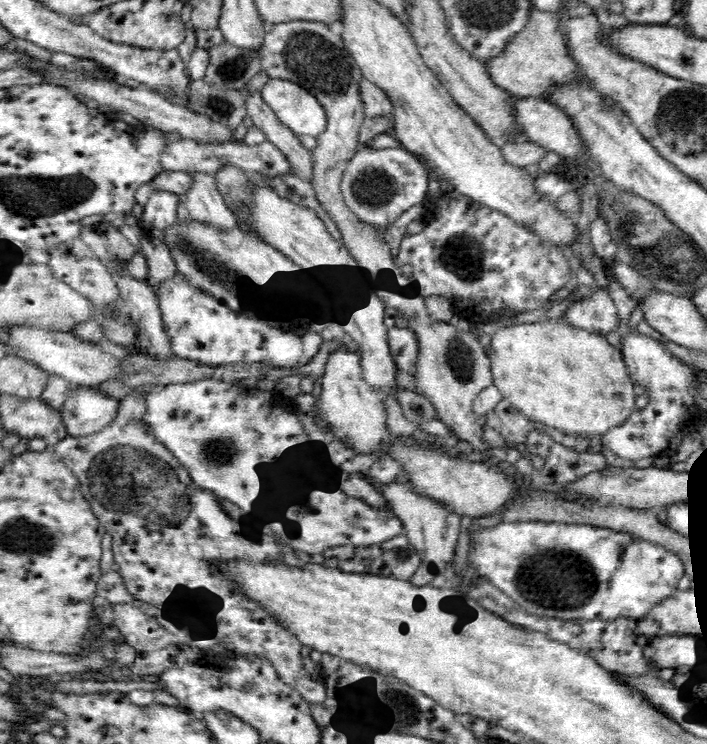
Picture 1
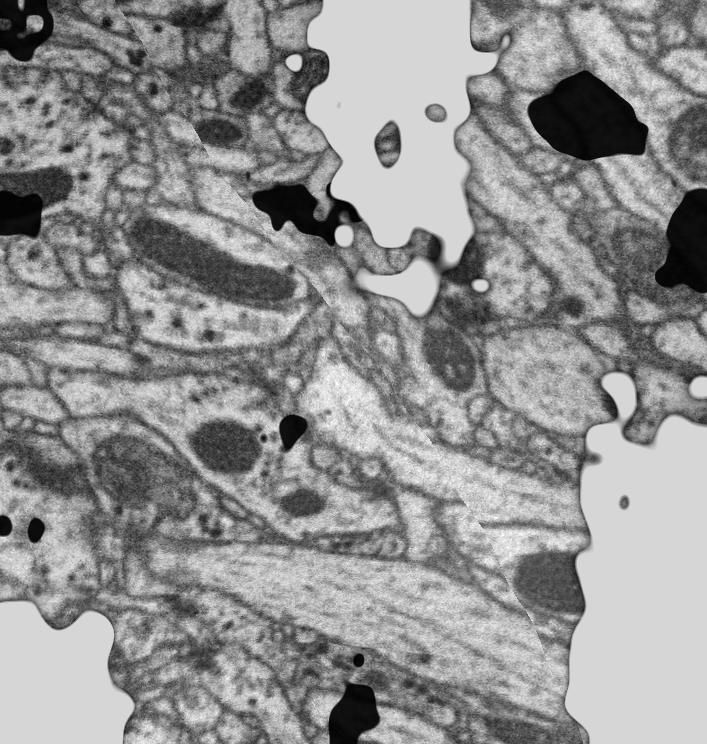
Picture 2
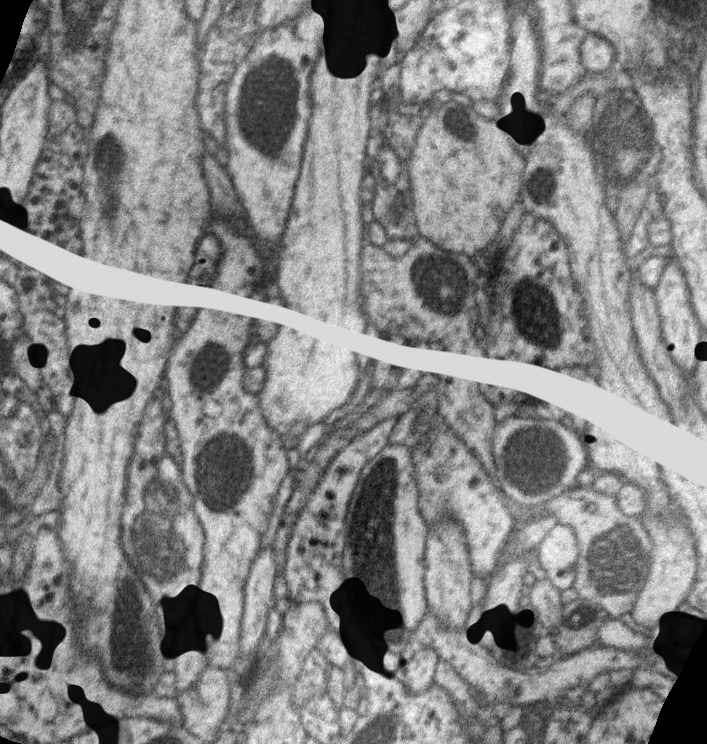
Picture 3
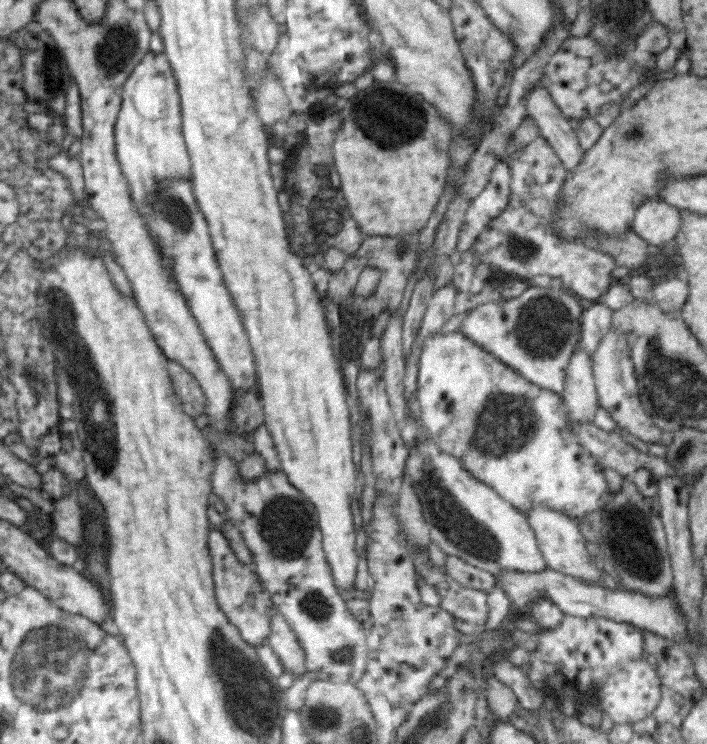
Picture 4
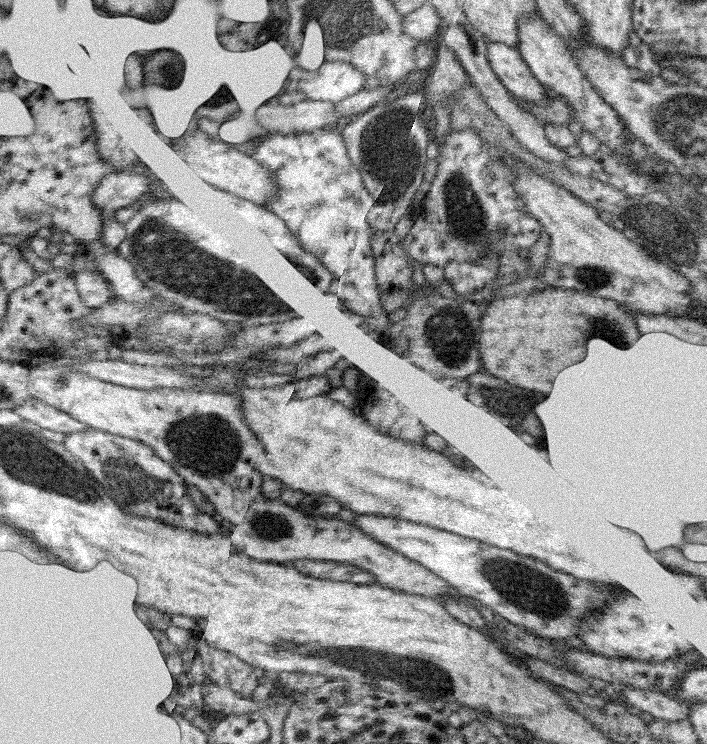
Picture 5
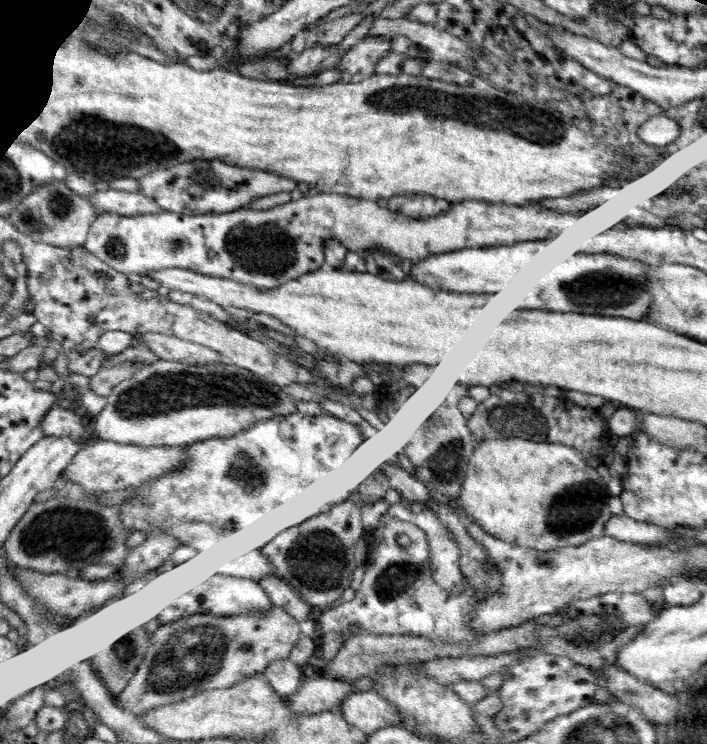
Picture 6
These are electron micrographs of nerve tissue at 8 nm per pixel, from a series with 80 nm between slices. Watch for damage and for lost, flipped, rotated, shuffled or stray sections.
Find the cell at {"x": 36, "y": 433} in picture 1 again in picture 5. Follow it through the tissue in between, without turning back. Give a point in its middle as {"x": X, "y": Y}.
{"x": 48, "y": 418}

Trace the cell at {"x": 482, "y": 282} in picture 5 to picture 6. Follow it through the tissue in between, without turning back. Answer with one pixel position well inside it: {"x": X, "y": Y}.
{"x": 445, "y": 565}

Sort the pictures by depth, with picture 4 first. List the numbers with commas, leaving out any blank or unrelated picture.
4, 6, 5, 3, 2, 1

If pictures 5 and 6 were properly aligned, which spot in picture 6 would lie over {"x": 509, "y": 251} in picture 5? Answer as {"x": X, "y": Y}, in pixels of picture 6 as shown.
{"x": 463, "y": 559}

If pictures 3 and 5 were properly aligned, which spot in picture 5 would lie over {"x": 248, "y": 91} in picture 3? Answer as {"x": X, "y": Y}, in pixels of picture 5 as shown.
{"x": 541, "y": 618}

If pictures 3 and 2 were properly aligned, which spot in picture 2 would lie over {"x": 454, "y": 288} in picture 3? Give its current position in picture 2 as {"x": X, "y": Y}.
{"x": 444, "y": 337}

